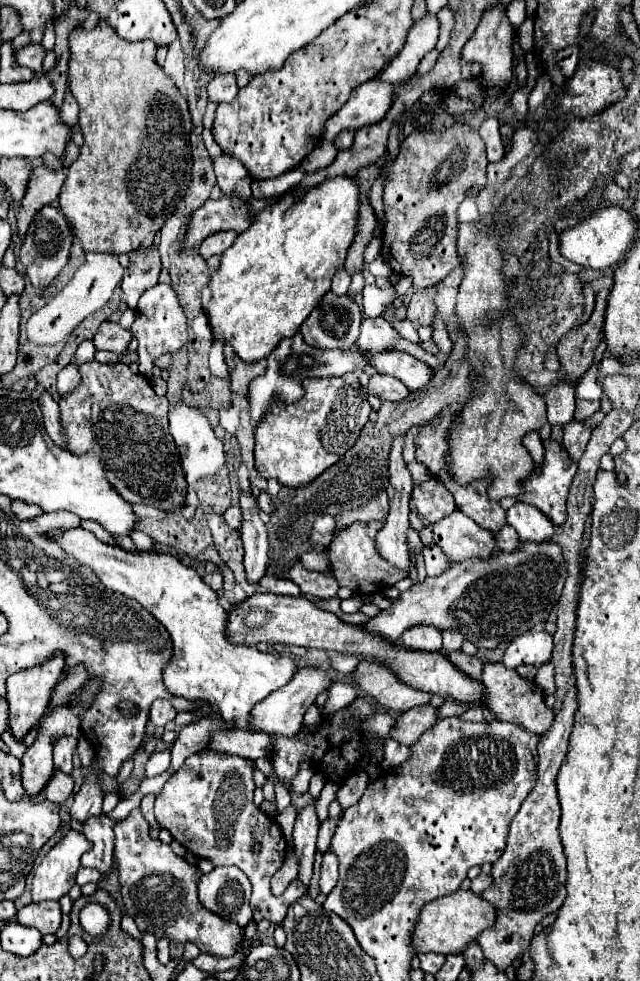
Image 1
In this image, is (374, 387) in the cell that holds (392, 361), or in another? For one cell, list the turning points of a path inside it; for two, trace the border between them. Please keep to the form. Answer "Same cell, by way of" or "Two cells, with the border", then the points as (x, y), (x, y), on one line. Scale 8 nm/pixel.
Two cells, with the border (377, 373), (391, 375), (395, 378), (398, 378), (410, 390), (410, 392)

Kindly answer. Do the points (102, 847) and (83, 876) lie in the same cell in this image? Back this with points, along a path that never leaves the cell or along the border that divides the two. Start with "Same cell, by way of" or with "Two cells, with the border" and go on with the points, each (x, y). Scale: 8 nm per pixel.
Two cells, with the border (82, 866), (99, 870), (99, 872), (101, 872), (101, 879)

